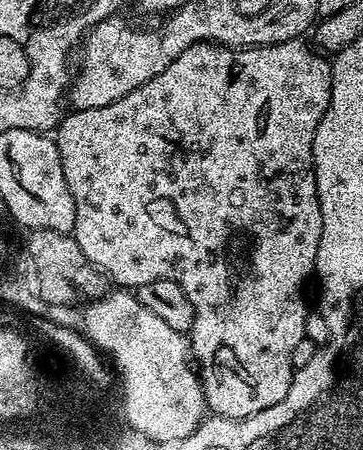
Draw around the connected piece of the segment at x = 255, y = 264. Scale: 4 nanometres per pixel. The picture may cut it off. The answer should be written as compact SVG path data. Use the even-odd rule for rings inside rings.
M302 39L284 41L267 47L224 47L221 43L194 43L164 73L144 81L140 89L124 93L120 101L104 105L100 109L71 110L56 128L56 142L60 153L60 165L64 165L64 181L68 181L68 193L76 205L76 221L73 236L84 249L84 257L98 268L107 280L114 279L119 288L136 289L148 285L148 281L176 281L194 306L194 324L188 338L198 378L202 380L202 392L207 408L223 419L252 417L276 401L288 397L288 389L294 380L292 349L306 337L306 318L311 308L306 308L306 286L312 283L318 265L318 246L322 232L322 214L316 189L316 173L312 145L316 137L316 125L328 109L332 97L332 63L323 52Z

